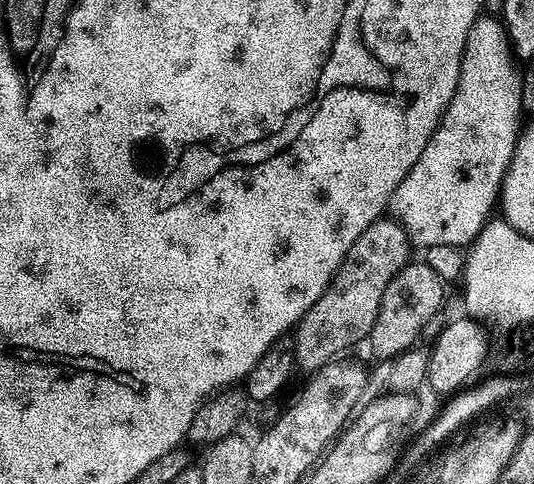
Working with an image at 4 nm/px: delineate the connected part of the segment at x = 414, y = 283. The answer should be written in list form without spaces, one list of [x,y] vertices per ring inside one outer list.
[[[412,260],[405,269],[399,270],[385,290],[377,320],[371,329],[369,345],[376,359],[396,358],[420,341],[420,334],[429,317],[444,309],[443,288],[445,282],[423,260]]]

